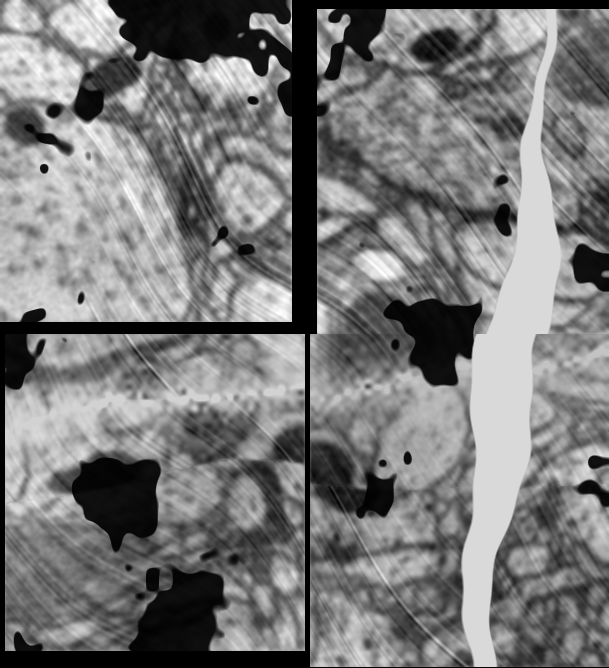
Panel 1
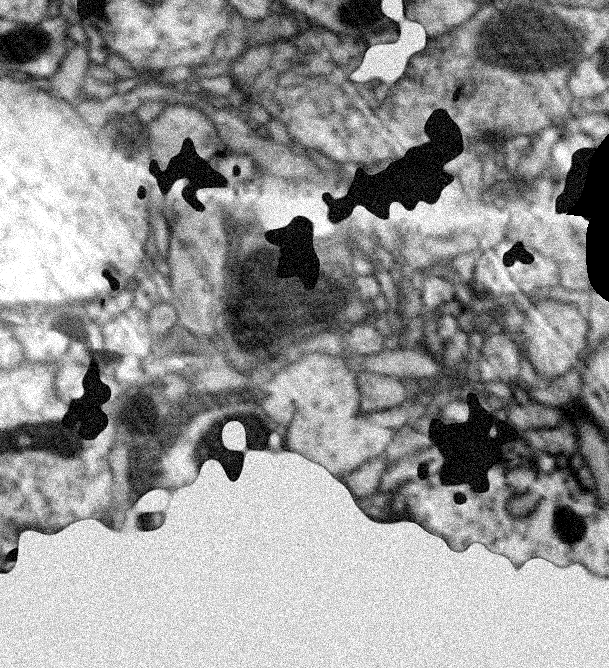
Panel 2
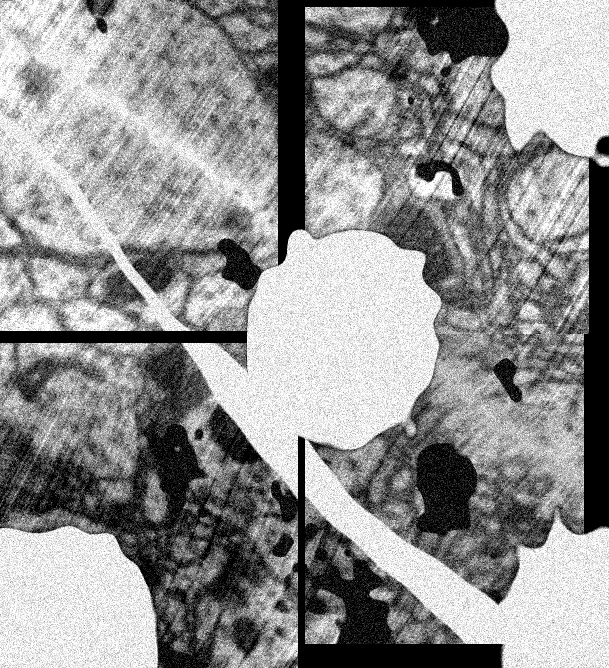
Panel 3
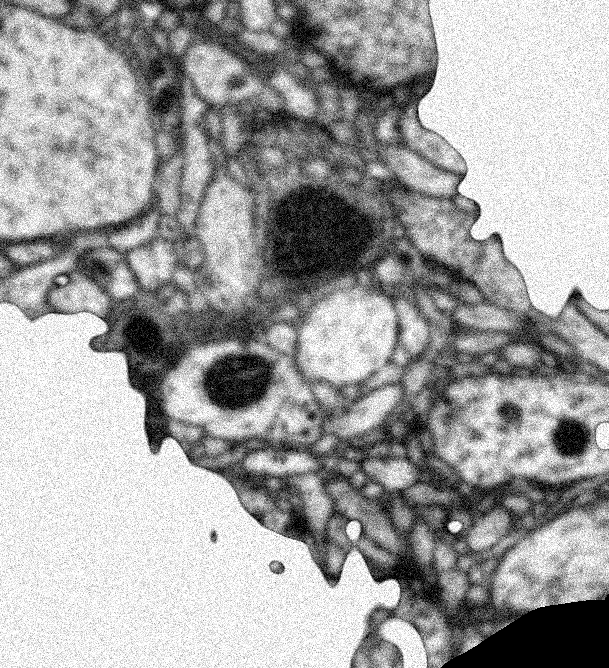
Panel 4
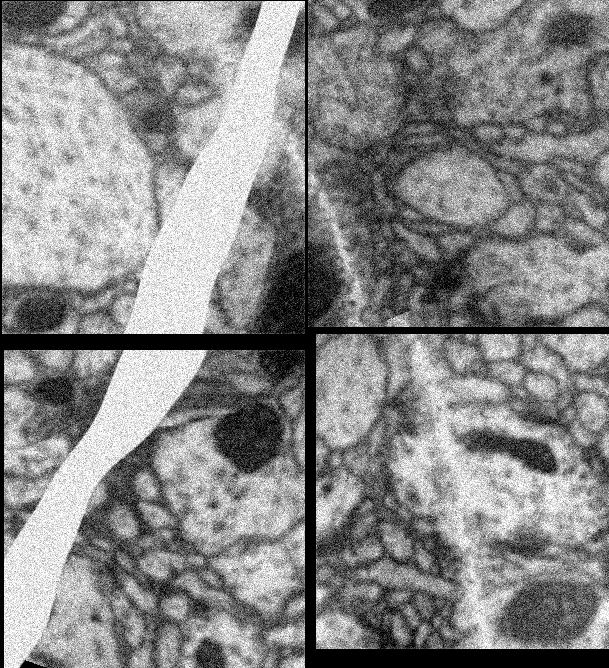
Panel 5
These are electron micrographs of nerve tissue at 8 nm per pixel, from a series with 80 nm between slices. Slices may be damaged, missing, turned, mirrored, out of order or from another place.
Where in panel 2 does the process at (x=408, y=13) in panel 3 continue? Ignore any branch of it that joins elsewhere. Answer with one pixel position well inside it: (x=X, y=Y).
(x=244, y=33)

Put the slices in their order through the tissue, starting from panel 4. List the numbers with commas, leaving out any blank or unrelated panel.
4, 1, 2, 3, 5

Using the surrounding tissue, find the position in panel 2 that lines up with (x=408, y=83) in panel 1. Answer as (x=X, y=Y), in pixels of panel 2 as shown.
(x=332, y=40)

